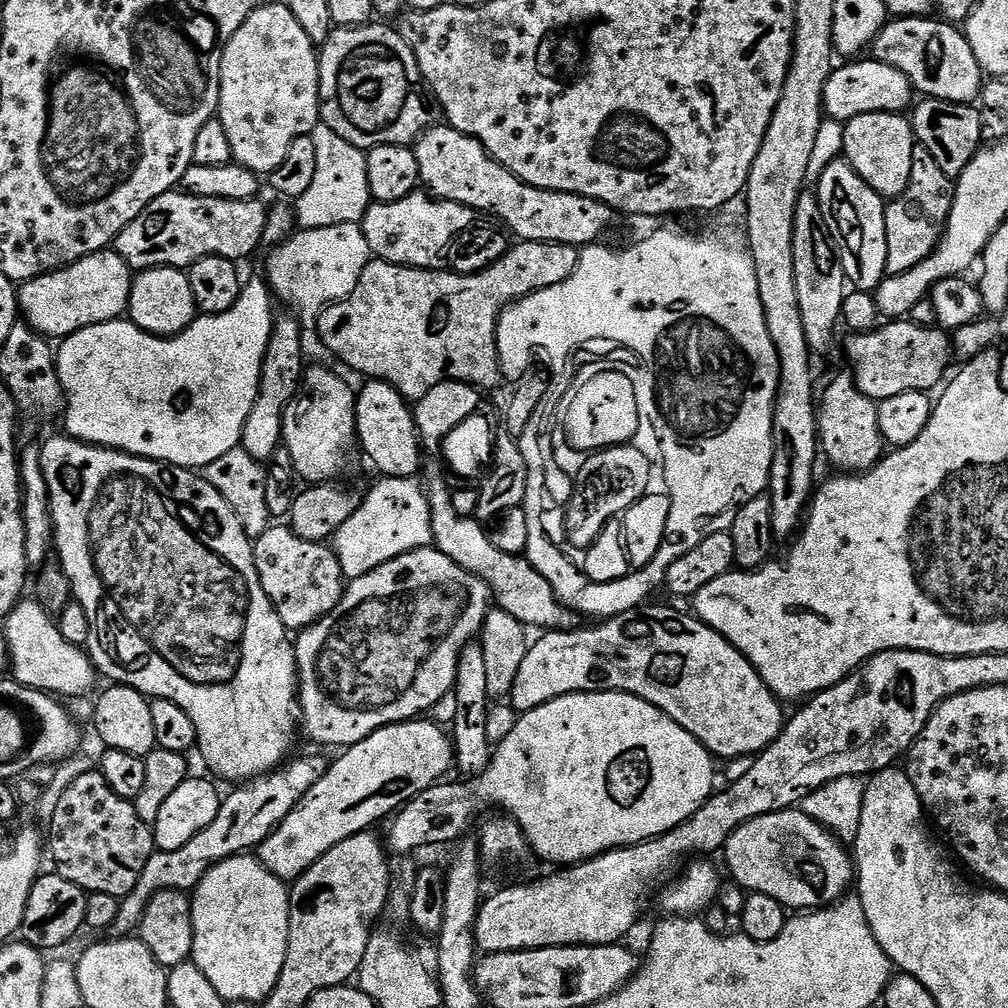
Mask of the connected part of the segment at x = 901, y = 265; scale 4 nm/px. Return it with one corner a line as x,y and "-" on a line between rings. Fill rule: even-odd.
916,147
914,150
914,162
910,166
910,182
906,190
900,196
895,197
885,207
886,218
886,273
889,276
897,276
922,262
940,244
940,237
944,235
948,226
948,215
952,209
952,193
954,191
953,177
942,174
938,162
930,158
930,154
924,148

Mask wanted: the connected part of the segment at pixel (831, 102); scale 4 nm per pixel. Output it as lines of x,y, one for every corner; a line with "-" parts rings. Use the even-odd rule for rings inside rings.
860,58
845,64
848,64
845,68
837,67
833,71
824,87
824,110
827,119
847,122
862,114
879,112
904,114
909,111
913,103
914,89
900,70
894,70
892,66
886,66
884,62
871,58

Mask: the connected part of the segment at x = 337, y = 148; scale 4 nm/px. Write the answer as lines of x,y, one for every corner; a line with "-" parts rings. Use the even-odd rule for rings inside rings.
323,122
317,124
311,137
315,151
314,178
311,179
306,194
294,201
299,227
306,229
360,224
368,205
373,203
370,182
366,178
368,157
365,149
346,142
346,138
334,134
334,130
330,130
330,126

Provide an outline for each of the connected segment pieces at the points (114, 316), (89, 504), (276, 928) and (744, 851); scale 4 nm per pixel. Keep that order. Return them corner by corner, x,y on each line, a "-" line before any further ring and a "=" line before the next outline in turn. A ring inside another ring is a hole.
116,251
95,252
55,272
23,281
18,288
18,312
28,327
45,338
73,336
83,328
121,319
128,310
133,279
133,269
=
59,434
53,440
43,441
40,444
41,454
41,470
45,476
46,486
48,487
48,502
49,510
51,512
52,531
54,533
54,552
58,557
58,563
61,572
68,583
72,585
72,596
75,603
82,606
82,610
86,610
86,618
90,618
90,626
92,633
86,645
86,651
92,658
92,664
101,677
109,676
111,683
116,686
123,686
126,688
133,688
149,698
157,700
169,700
178,706
182,706
182,710
186,712
190,718
190,722
196,727
196,745
195,747
200,750
200,756
204,759
204,764
213,772
213,777
221,776
224,780
236,780
232,782
247,782
255,780
257,776
265,775
273,770
279,769
285,763
288,751
292,748
292,743
296,740
296,732
298,736
298,720
292,717
292,711
295,713
298,708
298,681
296,679
296,653
293,645
290,643
289,629
285,628
284,624
278,618
276,613
276,606
270,602
270,598
262,590
260,579
256,577
256,560
252,557
252,549
254,547
253,541
248,538
247,534
243,532
242,522
238,516
232,512
232,508
227,504
226,498
222,496
208,482
204,479
203,475
197,474
190,468
175,468
173,464
162,464
159,460
146,460
143,456
132,456
129,452
118,452
115,448
102,448
84,443
83,440
73,440
67,434
=
250,854
232,856
212,867
191,893
194,946
191,963
202,970
206,982
225,1000
250,1002
253,1006
267,1000
282,974
288,945
288,893
285,881
270,874
259,859
=
799,810
771,812
735,828
722,856
728,859
731,879
741,888
766,894
788,910
826,908
843,900
854,884
854,860
849,849

